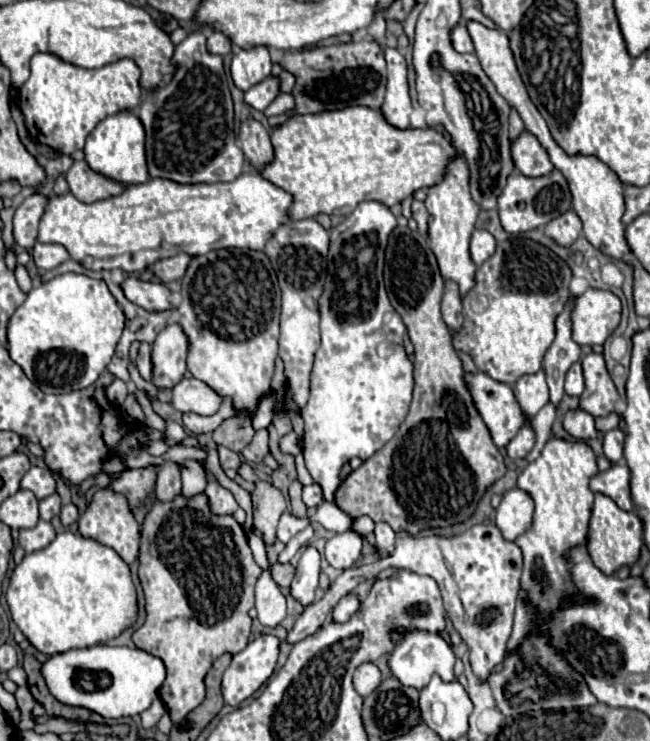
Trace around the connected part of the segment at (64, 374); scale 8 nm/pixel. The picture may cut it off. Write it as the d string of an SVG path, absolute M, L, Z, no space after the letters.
M60 274L38 288L32 288L22 306L16 308L8 322L8 352L10 358L24 370L44 394L64 394L70 390L88 388L106 370L114 356L116 344L124 330L124 312L110 294L104 280L88 278L86 274Z

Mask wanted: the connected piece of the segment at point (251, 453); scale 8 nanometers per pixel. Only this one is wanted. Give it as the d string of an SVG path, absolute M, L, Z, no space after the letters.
M262 428L254 434L252 442L242 450L242 456L248 462L262 462L262 458L268 454L268 430Z

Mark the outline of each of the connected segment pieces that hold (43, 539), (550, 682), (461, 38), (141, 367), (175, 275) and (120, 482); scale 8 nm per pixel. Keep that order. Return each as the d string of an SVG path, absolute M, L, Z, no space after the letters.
M38 520L38 524L34 528L20 530L20 534L18 534L18 542L26 552L40 550L40 548L48 546L54 538L56 538L54 526L50 522L46 522L46 520Z
M528 636L526 642L506 658L504 670L488 678L496 706L504 716L524 714L530 710L564 710L564 708L584 708L596 704L596 698L588 690L586 682L578 672L574 672L566 660L548 644L548 638Z
M458 24L454 30L452 30L452 44L454 44L454 50L456 52L464 52L464 54L470 54L474 52L474 46L472 46L472 38L466 30L464 24Z
M140 342L140 348L138 348L138 358L136 358L136 366L138 366L138 372L140 376L148 382L150 380L150 374L152 374L152 360L150 360L150 350L152 346L148 342Z
M176 254L172 258L162 258L160 262L154 262L150 268L154 272L156 278L160 278L162 282L172 282L184 276L188 264L190 264L190 256L188 254Z
M158 466L144 468L144 470L122 470L114 476L114 482L110 484L110 488L114 492L122 492L128 498L130 508L136 508L138 504L144 504L150 500L150 494L156 482L156 472L158 472Z

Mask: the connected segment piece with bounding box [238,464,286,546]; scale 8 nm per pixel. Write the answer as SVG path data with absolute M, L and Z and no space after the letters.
M242 464L238 474L256 484L256 490L252 492L254 526L264 534L266 546L270 546L276 540L276 524L278 524L278 518L282 516L282 512L286 510L286 500L274 484L260 480L248 464Z

